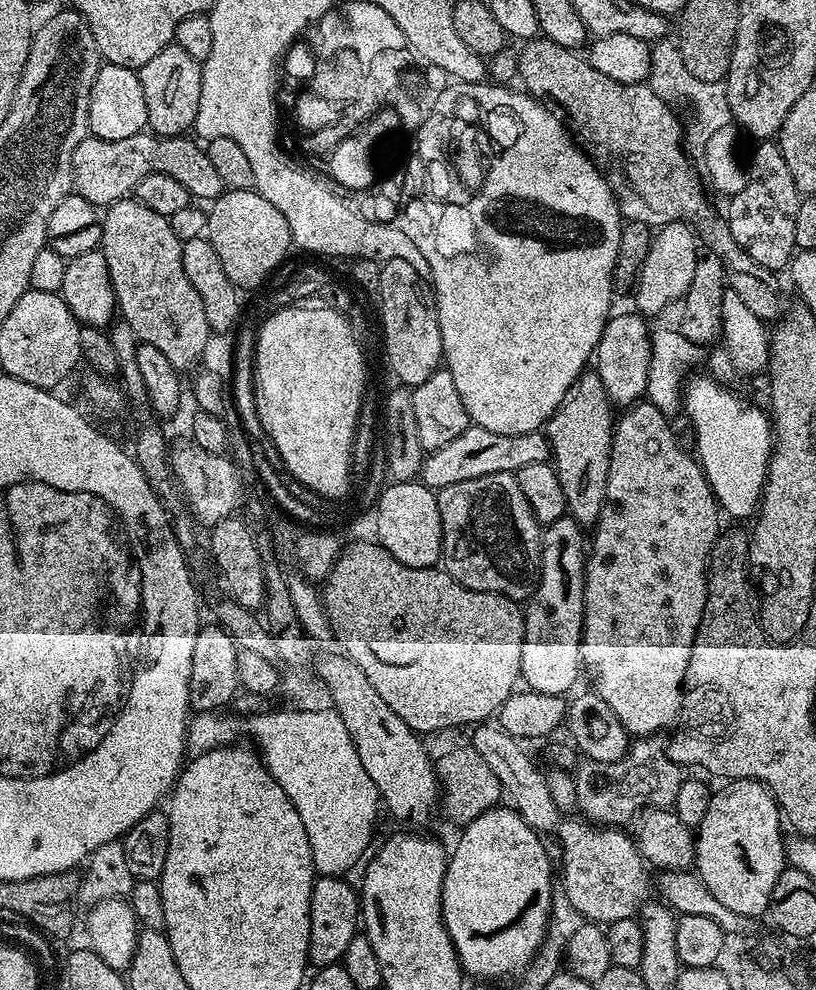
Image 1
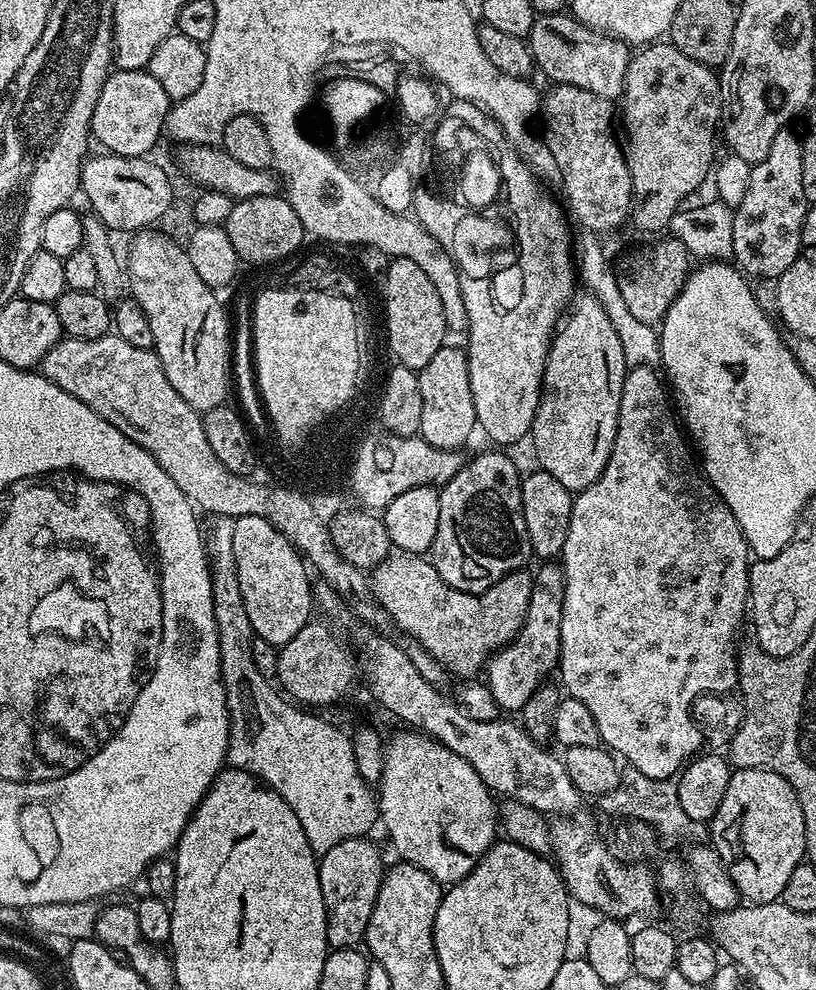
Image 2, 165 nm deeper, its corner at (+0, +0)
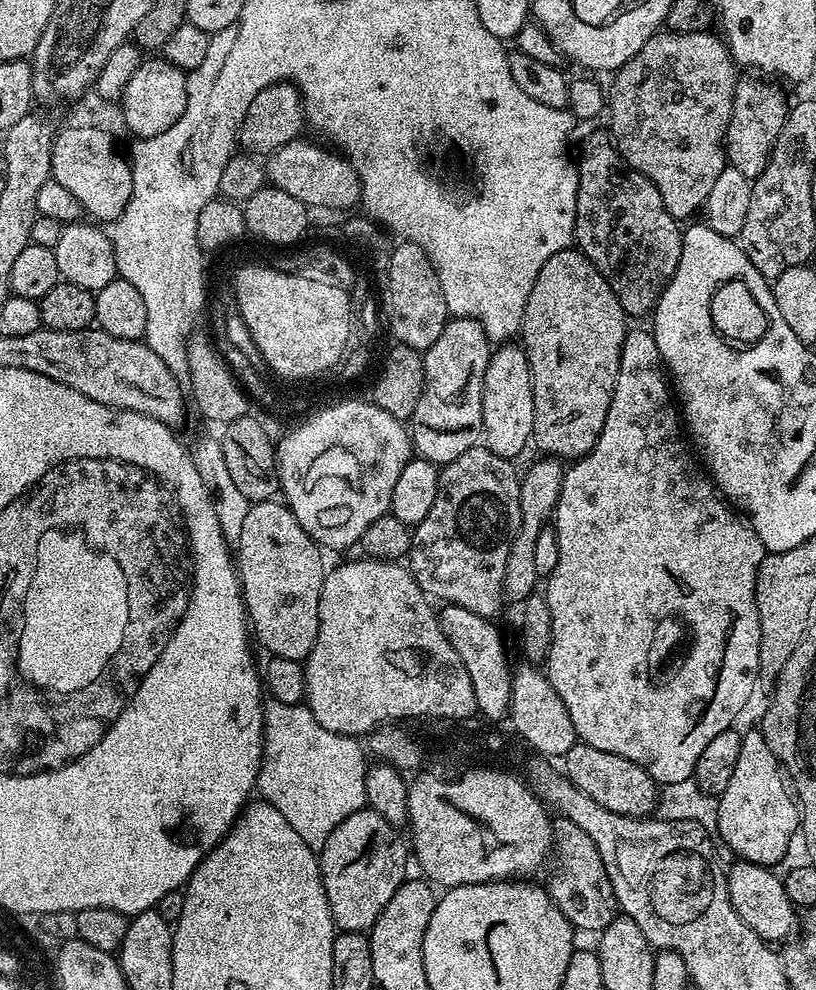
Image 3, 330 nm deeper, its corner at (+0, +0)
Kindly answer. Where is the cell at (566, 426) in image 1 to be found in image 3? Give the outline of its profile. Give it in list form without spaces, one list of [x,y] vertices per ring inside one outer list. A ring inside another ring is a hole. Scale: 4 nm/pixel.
[[[573,246],[566,250],[558,250],[558,254],[550,254],[550,258],[546,258],[542,270],[538,270],[538,278],[534,278],[534,286],[530,290],[530,298],[526,302],[526,310],[524,311],[524,321],[520,324],[519,331],[519,335],[524,336],[522,347],[528,359],[530,378],[532,379],[532,401],[534,402],[532,435],[534,444],[537,444],[544,451],[541,453],[545,457],[559,458],[561,461],[571,462],[585,456],[594,446],[594,442],[598,442],[598,434],[602,434],[602,422],[606,422],[606,414],[610,414],[610,398],[614,398],[614,382],[618,382],[622,346],[626,335],[624,323],[626,323],[626,317],[618,298],[614,294],[614,290],[610,290],[606,278],[602,278],[602,274],[594,266],[594,262],[590,262],[590,258],[586,258],[584,252]]]

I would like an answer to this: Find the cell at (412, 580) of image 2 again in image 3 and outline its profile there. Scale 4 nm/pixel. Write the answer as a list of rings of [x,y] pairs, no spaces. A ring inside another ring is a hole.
[[[539,458],[520,476],[520,531],[517,532],[510,554],[506,558],[504,571],[504,595],[509,601],[519,602],[537,591],[536,583],[541,579],[534,567],[534,549],[541,531],[553,519],[560,487],[564,481],[565,465],[556,458]]]

